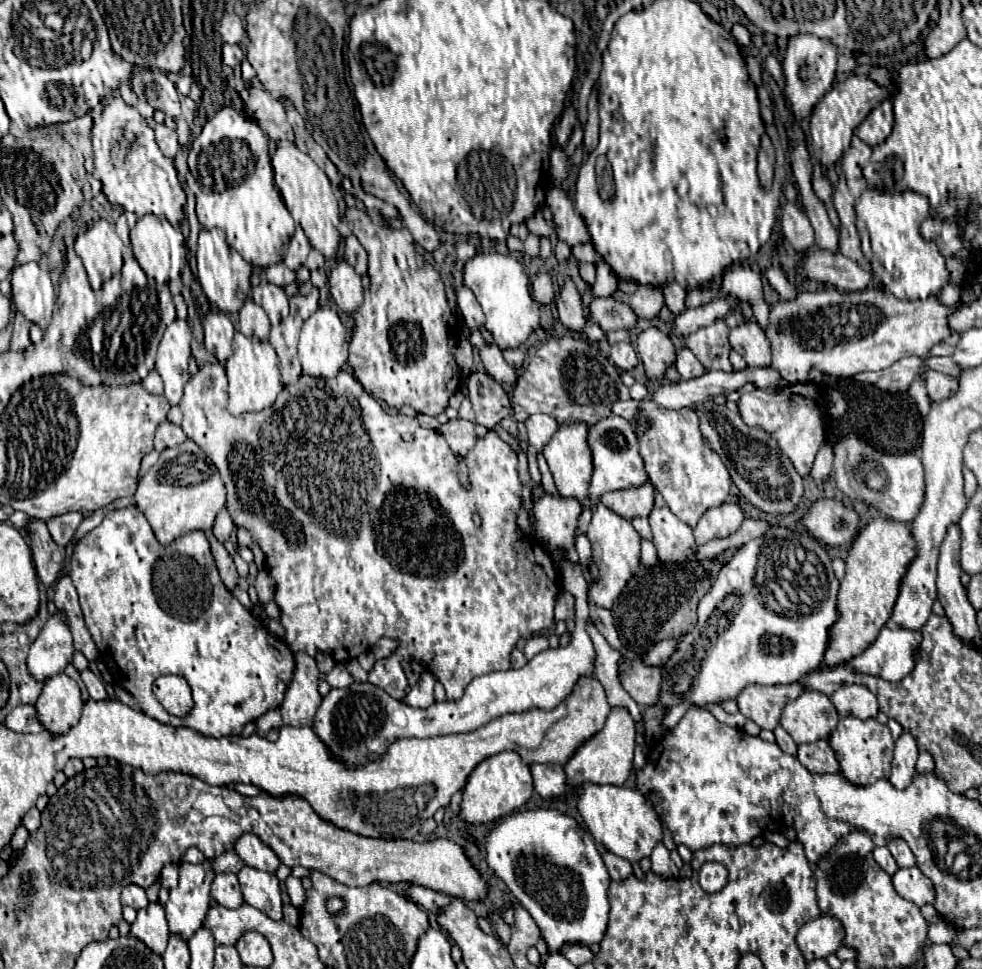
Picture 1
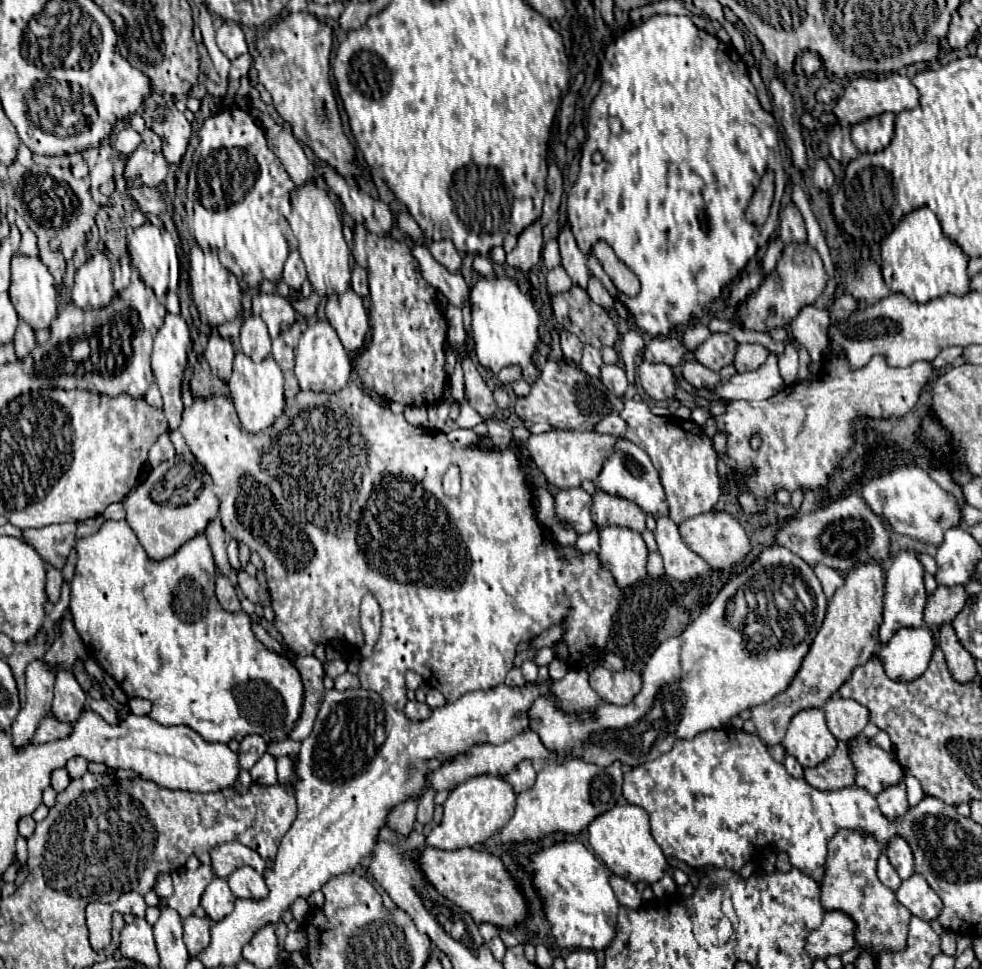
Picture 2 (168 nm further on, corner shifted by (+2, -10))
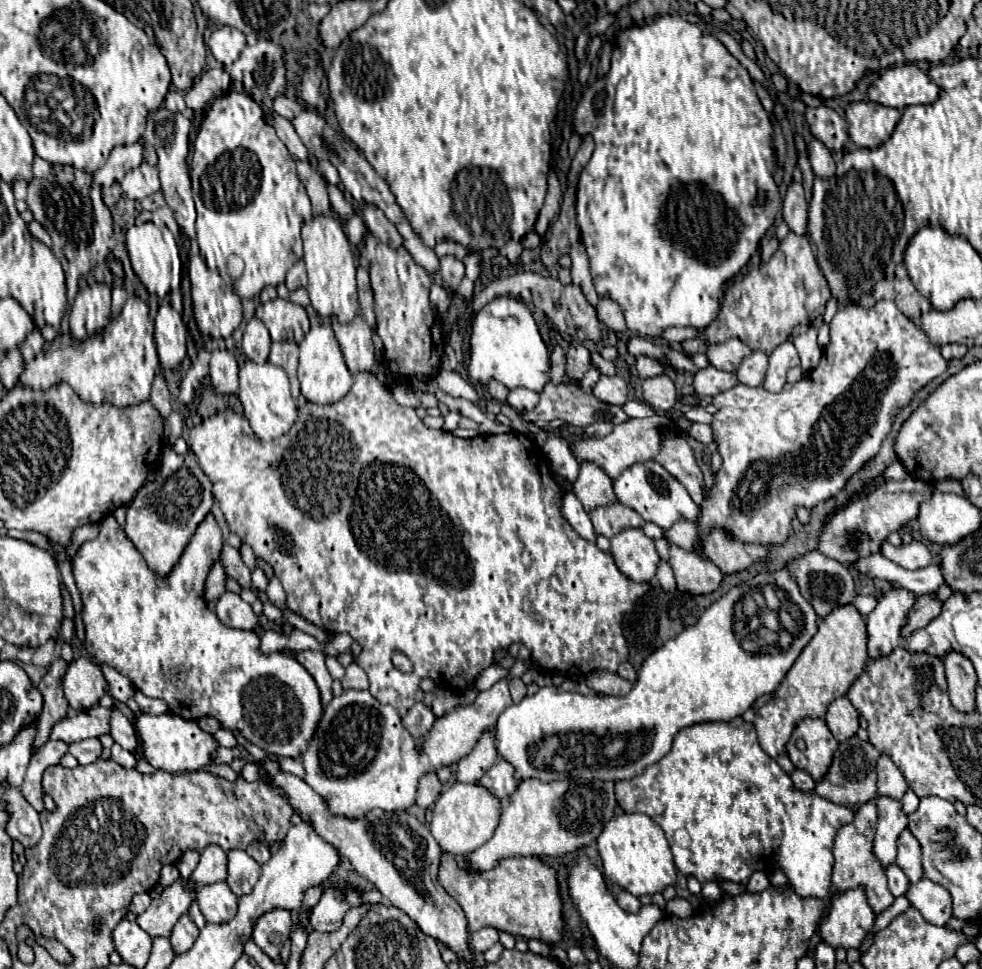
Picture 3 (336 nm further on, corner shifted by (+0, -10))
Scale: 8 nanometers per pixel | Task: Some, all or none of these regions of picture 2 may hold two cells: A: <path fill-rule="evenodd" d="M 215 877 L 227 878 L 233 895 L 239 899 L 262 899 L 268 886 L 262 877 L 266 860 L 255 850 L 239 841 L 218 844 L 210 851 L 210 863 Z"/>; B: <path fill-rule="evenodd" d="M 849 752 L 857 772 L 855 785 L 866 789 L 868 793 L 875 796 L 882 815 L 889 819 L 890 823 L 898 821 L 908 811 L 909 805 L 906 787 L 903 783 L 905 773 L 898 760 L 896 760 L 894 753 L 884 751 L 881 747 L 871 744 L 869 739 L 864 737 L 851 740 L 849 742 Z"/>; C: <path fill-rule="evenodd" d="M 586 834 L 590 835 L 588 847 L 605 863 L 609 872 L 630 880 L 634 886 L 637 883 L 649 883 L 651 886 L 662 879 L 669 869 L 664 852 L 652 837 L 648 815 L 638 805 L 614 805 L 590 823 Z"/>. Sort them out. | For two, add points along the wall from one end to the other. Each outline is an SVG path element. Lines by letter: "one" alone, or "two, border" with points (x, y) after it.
A: two, border (261, 874), (252, 866), (244, 864), (238, 866), (227, 878)
B: two, border (902, 782), (884, 788), (875, 796)
C: one

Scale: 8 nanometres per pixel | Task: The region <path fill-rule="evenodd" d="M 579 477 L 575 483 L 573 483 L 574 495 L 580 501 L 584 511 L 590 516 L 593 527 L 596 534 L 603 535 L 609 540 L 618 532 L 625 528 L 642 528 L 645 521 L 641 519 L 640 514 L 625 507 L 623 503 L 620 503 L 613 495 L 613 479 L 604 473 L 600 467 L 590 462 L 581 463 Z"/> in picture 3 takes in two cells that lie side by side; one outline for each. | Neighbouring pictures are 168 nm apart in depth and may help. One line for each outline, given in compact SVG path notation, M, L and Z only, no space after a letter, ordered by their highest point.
M590 462L581 463L579 477L573 483L574 495L586 513L617 501L613 495L613 479Z
M613 501L608 505L601 505L588 512L596 534L603 535L609 540L625 528L642 528L645 521L640 514L625 507L620 501Z

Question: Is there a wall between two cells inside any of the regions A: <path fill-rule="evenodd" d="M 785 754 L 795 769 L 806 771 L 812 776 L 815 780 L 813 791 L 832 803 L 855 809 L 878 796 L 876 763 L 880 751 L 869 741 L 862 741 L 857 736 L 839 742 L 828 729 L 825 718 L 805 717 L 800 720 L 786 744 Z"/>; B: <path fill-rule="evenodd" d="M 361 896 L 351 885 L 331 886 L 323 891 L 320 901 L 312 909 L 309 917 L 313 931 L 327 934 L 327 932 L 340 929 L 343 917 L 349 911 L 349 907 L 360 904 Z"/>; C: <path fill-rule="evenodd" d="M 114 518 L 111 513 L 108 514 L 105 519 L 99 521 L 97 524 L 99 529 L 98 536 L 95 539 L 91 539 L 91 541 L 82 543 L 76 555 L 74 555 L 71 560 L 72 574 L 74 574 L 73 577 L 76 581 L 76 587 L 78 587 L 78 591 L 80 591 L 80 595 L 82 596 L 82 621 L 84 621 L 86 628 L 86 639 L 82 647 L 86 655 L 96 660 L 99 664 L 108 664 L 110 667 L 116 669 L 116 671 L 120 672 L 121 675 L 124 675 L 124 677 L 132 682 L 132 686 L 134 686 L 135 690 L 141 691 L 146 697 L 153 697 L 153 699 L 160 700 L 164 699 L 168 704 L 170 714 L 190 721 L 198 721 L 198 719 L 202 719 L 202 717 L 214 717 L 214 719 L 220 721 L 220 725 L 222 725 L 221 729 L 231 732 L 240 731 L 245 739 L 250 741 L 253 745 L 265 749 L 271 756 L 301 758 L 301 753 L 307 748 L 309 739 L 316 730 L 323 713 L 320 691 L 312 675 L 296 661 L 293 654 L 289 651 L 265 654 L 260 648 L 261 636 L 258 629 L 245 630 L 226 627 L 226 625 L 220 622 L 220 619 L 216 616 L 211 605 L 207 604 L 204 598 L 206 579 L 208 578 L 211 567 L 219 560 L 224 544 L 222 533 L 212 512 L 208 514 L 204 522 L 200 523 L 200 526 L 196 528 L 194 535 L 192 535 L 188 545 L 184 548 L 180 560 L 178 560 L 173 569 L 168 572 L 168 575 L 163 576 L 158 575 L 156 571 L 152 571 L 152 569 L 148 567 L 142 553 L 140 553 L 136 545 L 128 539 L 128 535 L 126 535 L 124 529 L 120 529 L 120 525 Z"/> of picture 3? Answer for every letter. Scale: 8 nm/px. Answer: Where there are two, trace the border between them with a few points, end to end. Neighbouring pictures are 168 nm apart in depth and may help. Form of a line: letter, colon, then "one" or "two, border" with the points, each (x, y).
A: two, border (839, 742), (827, 771), (815, 782)
B: one
C: one

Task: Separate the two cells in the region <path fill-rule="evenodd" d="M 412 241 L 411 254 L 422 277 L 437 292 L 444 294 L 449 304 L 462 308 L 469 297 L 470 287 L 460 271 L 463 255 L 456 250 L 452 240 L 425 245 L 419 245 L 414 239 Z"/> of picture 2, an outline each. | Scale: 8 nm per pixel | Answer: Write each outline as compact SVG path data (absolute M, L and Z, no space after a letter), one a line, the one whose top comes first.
M412 239L412 241L414 244L411 247L411 254L422 277L434 289L437 289L437 292L444 294L449 304L462 308L469 297L470 290L469 285L465 282L466 279L462 274L449 273L446 267L432 257L427 244L419 245L416 240Z
M440 240L435 243L427 244L427 247L432 253L432 257L446 267L449 273L461 274L463 255L456 250L452 240Z

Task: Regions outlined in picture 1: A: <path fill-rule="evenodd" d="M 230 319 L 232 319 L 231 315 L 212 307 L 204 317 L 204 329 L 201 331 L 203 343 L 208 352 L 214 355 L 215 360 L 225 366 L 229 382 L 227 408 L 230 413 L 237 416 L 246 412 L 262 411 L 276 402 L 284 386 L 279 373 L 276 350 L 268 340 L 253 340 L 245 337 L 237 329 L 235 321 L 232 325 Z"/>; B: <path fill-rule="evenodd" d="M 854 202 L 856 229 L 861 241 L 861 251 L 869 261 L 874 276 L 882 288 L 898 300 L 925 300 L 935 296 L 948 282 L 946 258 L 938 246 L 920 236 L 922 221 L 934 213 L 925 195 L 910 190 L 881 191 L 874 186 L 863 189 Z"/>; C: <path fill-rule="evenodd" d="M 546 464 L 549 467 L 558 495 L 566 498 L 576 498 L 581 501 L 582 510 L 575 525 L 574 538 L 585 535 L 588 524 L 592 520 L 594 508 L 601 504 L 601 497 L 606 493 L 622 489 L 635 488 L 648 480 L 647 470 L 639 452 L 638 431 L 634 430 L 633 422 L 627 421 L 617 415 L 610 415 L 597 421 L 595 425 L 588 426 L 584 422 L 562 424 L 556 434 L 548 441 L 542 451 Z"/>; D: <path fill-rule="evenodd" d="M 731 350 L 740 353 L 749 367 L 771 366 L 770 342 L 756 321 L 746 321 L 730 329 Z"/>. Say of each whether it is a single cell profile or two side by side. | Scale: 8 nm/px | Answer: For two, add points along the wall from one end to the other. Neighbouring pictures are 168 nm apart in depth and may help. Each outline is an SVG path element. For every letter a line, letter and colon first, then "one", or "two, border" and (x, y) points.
A: two, border (236, 327), (232, 336), (231, 354), (224, 365)
B: one
C: two, border (589, 426), (586, 444), (592, 458), (592, 475), (582, 502)
D: one

